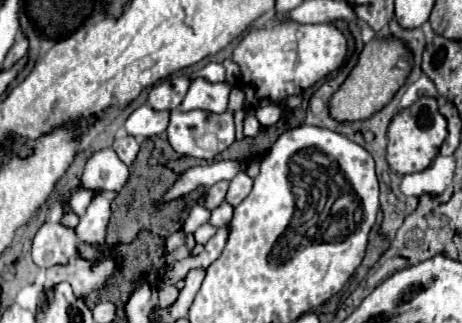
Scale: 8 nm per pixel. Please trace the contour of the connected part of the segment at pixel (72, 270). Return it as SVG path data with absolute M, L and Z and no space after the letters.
M112 257L102 259L98 265L84 261L84 259L72 259L70 265L66 265L66 267L56 265L56 267L48 269L44 287L50 289L52 285L56 285L60 281L68 281L76 295L86 295L90 291L100 289L104 285L106 277L114 275L114 271L116 271L116 265L114 265Z

